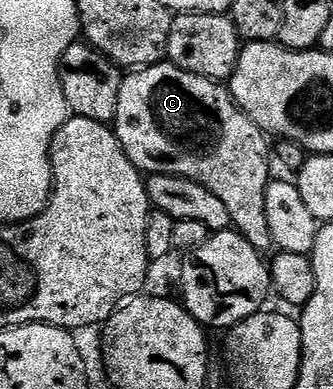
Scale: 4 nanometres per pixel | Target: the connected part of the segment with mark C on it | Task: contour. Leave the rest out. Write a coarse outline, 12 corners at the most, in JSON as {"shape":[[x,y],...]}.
{"shape":[[214,78],[122,79],[113,129],[144,175],[213,192],[253,248],[268,139]]}

